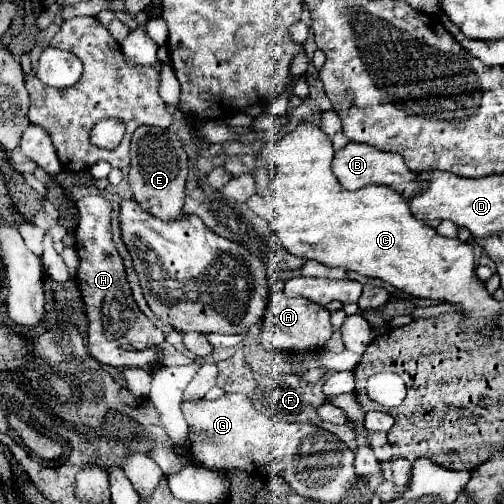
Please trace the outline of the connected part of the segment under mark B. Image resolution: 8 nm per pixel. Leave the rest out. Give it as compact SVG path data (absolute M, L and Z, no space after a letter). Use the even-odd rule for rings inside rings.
M348 143L344 149L336 151L332 169L334 169L338 181L342 183L342 187L348 191L356 191L356 189L362 189L368 185L386 185L386 187L392 187L394 191L398 191L400 195L404 195L406 199L412 199L412 195L420 193L424 187L424 181L420 181L418 175L406 167L404 159L398 153L384 153L384 151L378 151L378 149L374 149L370 145L362 145L362 143Z

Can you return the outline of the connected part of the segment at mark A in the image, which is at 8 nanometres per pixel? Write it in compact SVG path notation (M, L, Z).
M270 275L270 299L268 309L262 325L262 341L266 347L280 349L280 351L302 351L302 349L322 349L332 335L330 327L330 313L320 305L312 303L306 297L286 297L282 293L282 277Z

